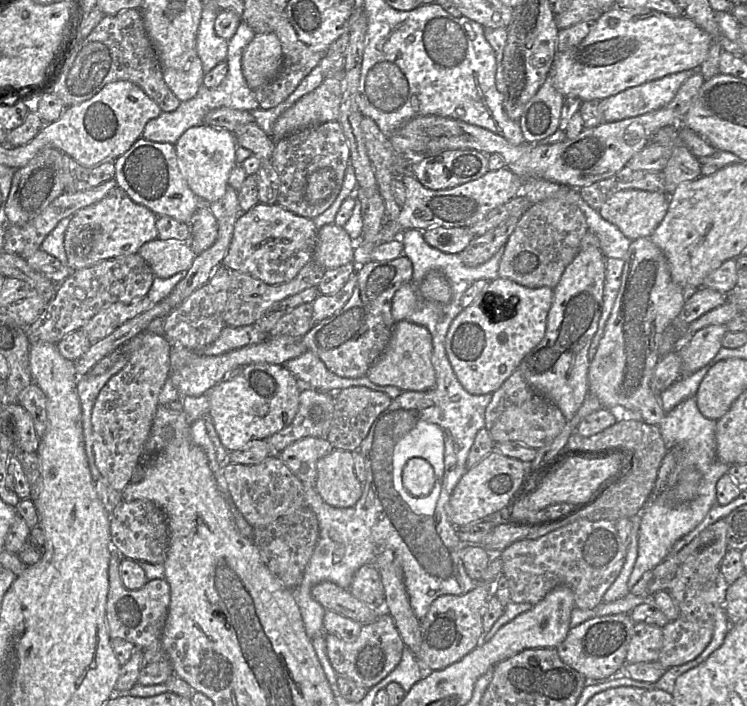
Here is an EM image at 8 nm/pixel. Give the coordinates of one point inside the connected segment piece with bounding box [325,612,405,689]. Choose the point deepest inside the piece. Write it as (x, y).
(377, 650)

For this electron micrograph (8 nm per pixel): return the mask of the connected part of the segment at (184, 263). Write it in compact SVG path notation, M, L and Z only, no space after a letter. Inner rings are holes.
M159 238L143 244L138 254L149 264L154 275L163 279L187 272L196 256L188 242Z

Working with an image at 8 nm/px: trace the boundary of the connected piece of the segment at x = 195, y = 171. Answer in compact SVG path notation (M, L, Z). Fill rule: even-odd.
M207 125L189 128L175 143L180 172L200 200L210 204L224 196L230 172L237 164L235 154L237 146L233 133Z

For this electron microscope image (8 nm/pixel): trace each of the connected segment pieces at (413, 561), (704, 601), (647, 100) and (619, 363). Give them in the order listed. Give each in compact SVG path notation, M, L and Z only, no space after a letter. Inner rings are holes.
M407 230L400 239L404 246L404 255L409 258L413 265L412 282L415 285L418 285L429 271L439 270L445 274L452 287L452 298L449 303L422 301L406 319L411 323L427 328L431 334L432 363L436 374L436 385L429 391L404 391L399 397L393 399L390 406L376 418L359 448L365 460L367 477L363 483L362 496L354 506L349 508L333 507L323 500L315 485L303 483L303 486L306 505L316 514L319 522L319 540L315 548L318 549L323 532L331 531L335 533L335 528L339 528L348 541L349 559L356 561L356 565L374 564L376 557L382 551L387 548L392 549L402 565L411 607L417 618L421 620L438 597L462 595L470 592L478 585L478 581L470 578L465 570L461 558L463 543L455 531L455 525L449 519L448 506L453 490L466 472L466 463L475 436L480 429L485 427L485 412L493 394L473 395L463 388L449 362L445 349L445 339L451 323L463 310L461 299L466 290L480 279L492 281L500 278L499 263L504 246L487 262L476 267L468 267L462 262L459 254L444 253L430 246L420 230ZM411 458L424 458L435 471L436 482L431 493L427 496L414 496L404 486L403 470Z
M720 519L705 528L677 554L668 555L654 569L645 572L642 578L630 589L632 594L643 598L653 598L658 591L668 591L679 607L677 618L662 627L663 646L658 661L665 669L694 659L707 647L713 637L714 614L718 606L725 604L726 586L728 586L722 582L720 577L720 564L729 549L726 537L727 524L724 519Z
M699 69L685 70L628 88L599 101L604 122L640 116L667 105L681 85Z
M650 238L631 241L625 257L621 287L604 335L589 365L589 392L599 399L602 409L621 406L637 412L644 423L661 423L666 413L659 396L651 389L651 380L662 358L659 349L662 335L677 320L687 294L686 289L672 280L665 255Z

